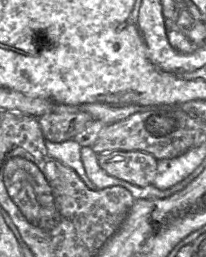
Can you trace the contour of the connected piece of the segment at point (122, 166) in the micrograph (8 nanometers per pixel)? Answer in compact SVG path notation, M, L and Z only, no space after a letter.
M111 151L98 155L99 166L110 176L138 187L153 184L158 160L141 151Z

